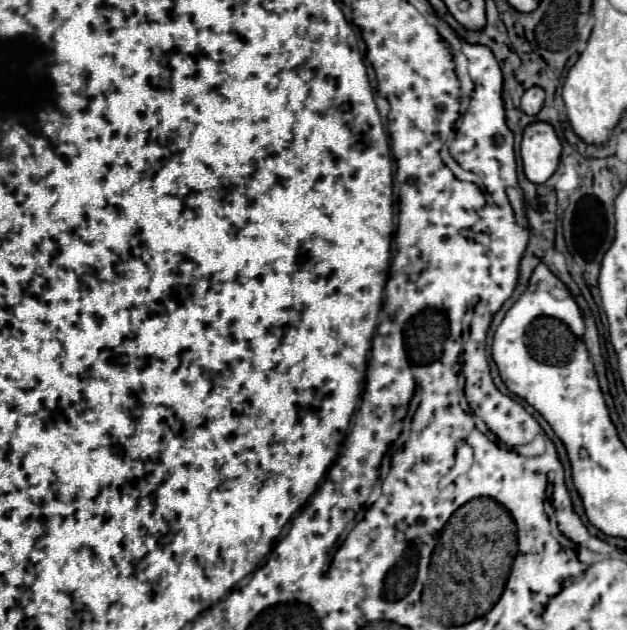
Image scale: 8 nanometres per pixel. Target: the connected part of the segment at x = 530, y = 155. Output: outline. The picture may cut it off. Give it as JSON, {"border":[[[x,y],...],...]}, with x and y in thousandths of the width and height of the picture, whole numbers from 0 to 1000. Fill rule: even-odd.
{"border":[[[855,192],[842,198],[836,205],[829,230],[829,249],[839,284],[855,294],[871,290],[890,265],[893,240],[896,240],[893,221],[874,195]]]}

